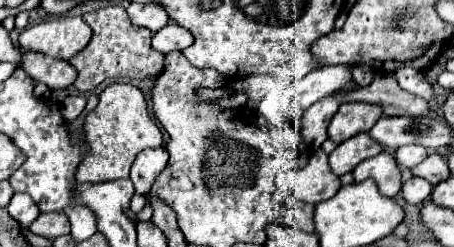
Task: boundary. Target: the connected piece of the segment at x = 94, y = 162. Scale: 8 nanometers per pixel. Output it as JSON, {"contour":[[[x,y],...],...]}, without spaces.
{"contour":[[[127,82],[111,84],[99,94],[99,104],[85,116],[85,134],[89,154],[77,168],[77,182],[109,182],[129,178],[131,164],[139,152],[163,146],[163,134],[147,112],[145,94]]]}

